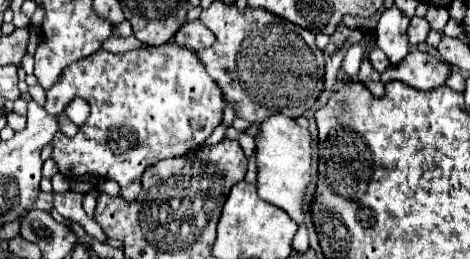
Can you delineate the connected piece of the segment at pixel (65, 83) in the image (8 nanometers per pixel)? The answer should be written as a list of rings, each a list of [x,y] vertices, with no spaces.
[[[170,41],[162,47],[134,49],[128,53],[110,53],[98,49],[94,55],[68,65],[62,77],[46,91],[44,109],[50,115],[58,115],[72,103],[74,97],[82,97],[90,105],[88,119],[78,127],[74,137],[56,133],[52,139],[52,159],[58,165],[58,173],[66,179],[78,179],[84,175],[112,179],[120,185],[120,197],[126,201],[136,201],[140,195],[142,173],[146,167],[172,157],[182,157],[198,147],[212,135],[212,131],[222,123],[224,113],[224,93],[220,85],[206,73],[206,67],[192,49],[180,47]]]

